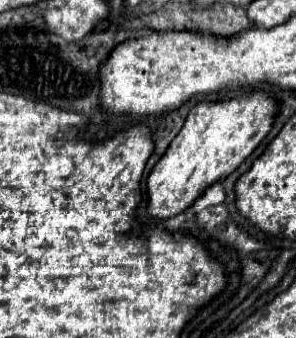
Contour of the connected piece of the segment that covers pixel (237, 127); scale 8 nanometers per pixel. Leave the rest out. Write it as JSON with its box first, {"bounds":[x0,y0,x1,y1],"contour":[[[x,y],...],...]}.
{"bounds":[148,91,276,219],"contour":[[[264,91],[192,107],[182,131],[148,175],[148,215],[154,219],[170,219],[186,211],[206,187],[226,179],[266,137],[276,111],[276,101]]]}

